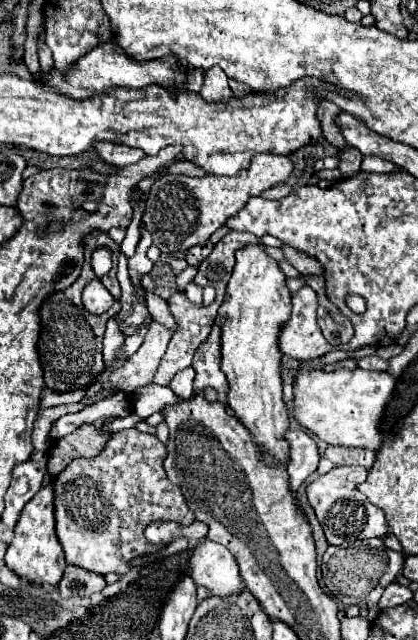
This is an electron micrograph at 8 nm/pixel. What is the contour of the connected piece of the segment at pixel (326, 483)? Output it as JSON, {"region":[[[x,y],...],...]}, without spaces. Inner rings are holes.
{"region":[[[349,465],[349,467],[333,467],[327,475],[321,475],[307,485],[307,499],[315,509],[317,519],[331,545],[343,545],[355,539],[385,537],[389,533],[383,511],[377,509],[373,503],[369,503],[369,499],[357,489],[357,485],[365,479],[367,479],[365,467]]]}

